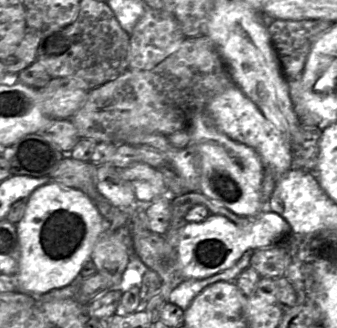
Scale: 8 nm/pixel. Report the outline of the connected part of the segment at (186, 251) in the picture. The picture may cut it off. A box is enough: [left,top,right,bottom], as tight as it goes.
[177,208,290,279]

